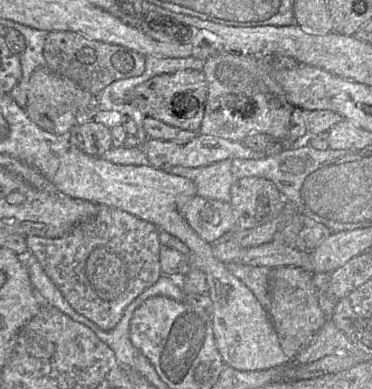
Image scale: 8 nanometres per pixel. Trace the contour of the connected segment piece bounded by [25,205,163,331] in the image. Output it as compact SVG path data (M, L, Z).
M99 205L97 215L90 221L73 227L60 238L26 236L28 251L42 266L46 275L61 291L70 306L104 331L110 331L121 320L126 307L163 275L160 265L160 229L123 210Z

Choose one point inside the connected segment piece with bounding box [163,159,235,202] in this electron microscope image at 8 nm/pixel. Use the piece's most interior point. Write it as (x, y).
(214, 181)

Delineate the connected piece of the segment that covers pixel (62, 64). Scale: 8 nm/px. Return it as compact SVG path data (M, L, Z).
M72 31L49 32L43 55L46 66L52 72L72 80L94 95L99 95L114 81L142 75L146 63L146 57L139 52L121 45L93 40Z

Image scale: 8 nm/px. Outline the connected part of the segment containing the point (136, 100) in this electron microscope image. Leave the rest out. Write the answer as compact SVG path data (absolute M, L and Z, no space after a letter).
M183 69L171 74L154 76L127 94L123 103L130 103L133 107L139 109L145 117L152 117L167 125L198 133L205 113L207 96L208 82L204 73L199 70Z

